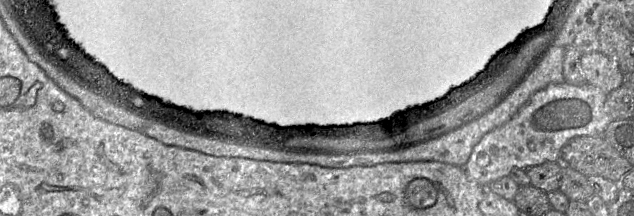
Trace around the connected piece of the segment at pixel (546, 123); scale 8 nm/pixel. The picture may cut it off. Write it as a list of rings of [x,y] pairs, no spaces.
[[[589,83],[552,84],[537,92],[505,125],[486,134],[474,147],[463,167],[470,179],[483,187],[509,176],[512,170],[526,170],[546,162],[560,161],[561,149],[579,136],[603,136],[613,121],[607,111],[607,94]]]

